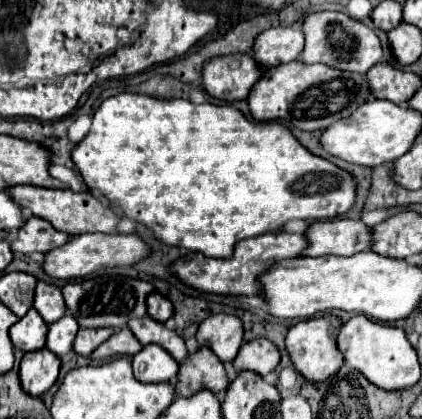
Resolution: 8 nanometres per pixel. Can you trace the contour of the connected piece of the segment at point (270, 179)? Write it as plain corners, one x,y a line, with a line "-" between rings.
118,93
114,97
108,97
98,107
98,111
94,113
92,119
94,121
92,121
90,133
72,151
72,161
76,163
82,179
86,181
86,185
90,189
100,189
110,201
118,201
120,207
124,209
126,217
152,229
154,235
160,241
164,241
166,245
182,247
188,251
198,251
198,253
204,253
206,257
232,257
234,245
242,239
258,237
268,231
280,231
292,219
306,219
306,221
332,219
332,217
348,213
356,201
356,179
352,173
348,173
346,169
340,169
338,165
330,163
328,159
322,159
322,157
310,153
292,135
292,131
286,125
282,125
280,121
256,121
254,123
230,105
214,105
214,103
194,105
186,99
158,99
158,97
140,95
140,93

